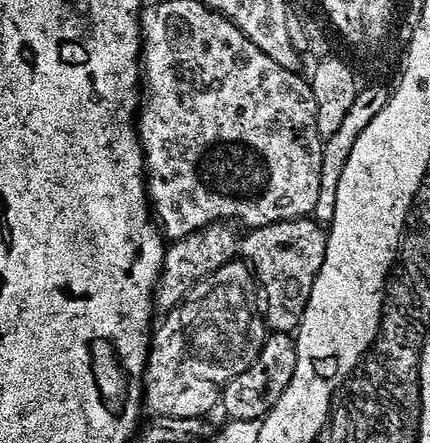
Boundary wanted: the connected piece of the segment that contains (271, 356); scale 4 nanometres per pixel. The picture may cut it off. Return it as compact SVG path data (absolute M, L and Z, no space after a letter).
M286 332L271 333L253 364L221 387L220 410L227 414L227 419L257 423L265 418L266 413L276 404L276 400L280 400L284 388L288 388L288 380L292 380L292 372L296 372L294 338Z

